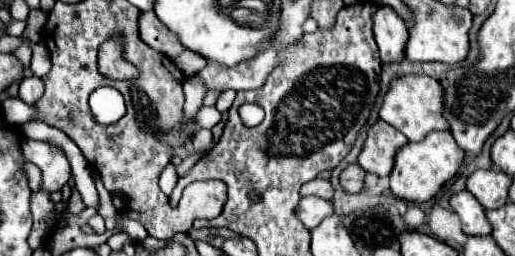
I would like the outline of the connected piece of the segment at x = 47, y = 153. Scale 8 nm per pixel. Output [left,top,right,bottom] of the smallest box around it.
[23,139,71,191]

